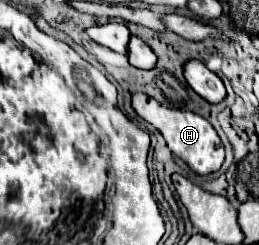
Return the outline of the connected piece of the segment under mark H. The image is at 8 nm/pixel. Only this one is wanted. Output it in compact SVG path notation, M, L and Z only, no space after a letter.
M133 93L131 105L139 117L143 117L147 123L151 123L165 137L167 147L179 159L183 159L197 175L209 175L213 171L219 171L219 167L223 165L223 159L225 159L225 149L221 145L217 131L213 129L213 125L207 119L203 119L201 115L191 113L191 111L179 111L175 107L165 107L165 105L157 103L155 99L147 97L145 93Z

